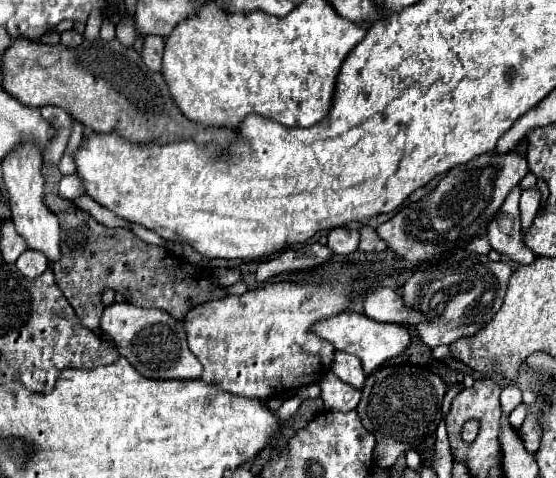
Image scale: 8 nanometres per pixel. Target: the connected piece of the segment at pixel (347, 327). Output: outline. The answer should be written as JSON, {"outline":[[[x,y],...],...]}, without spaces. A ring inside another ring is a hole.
{"outline":[[[338,313],[334,317],[318,321],[310,331],[316,333],[318,337],[330,341],[336,351],[356,355],[362,361],[362,367],[366,373],[372,373],[386,359],[392,359],[398,353],[402,353],[410,343],[410,333],[406,327],[402,327],[398,323],[378,323],[378,321],[374,321],[366,315],[358,315],[358,313]]]}

